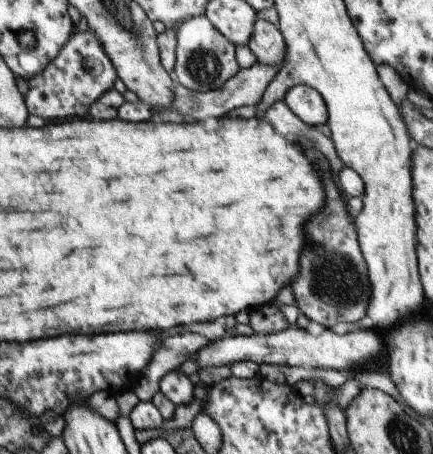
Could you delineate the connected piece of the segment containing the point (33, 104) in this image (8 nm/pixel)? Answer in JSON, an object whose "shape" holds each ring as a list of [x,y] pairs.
{"shape":[[[88,26],[84,31],[74,28],[56,57],[44,66],[44,70],[28,78],[23,102],[30,114],[36,114],[44,120],[60,120],[60,116],[62,120],[84,118],[92,102],[108,92],[116,78],[118,76],[114,72],[114,66],[104,54],[96,32],[92,32]]]}

